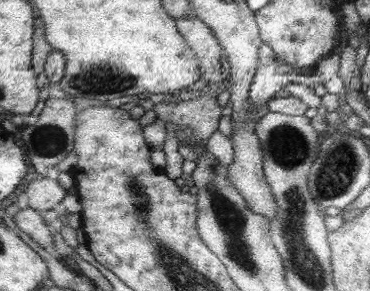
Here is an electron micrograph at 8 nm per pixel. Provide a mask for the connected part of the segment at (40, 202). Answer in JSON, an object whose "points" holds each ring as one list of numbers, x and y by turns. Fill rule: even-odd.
{"points":[[50,175,41,180,31,180,24,188,29,206,35,210,53,210,67,198,68,190]]}

